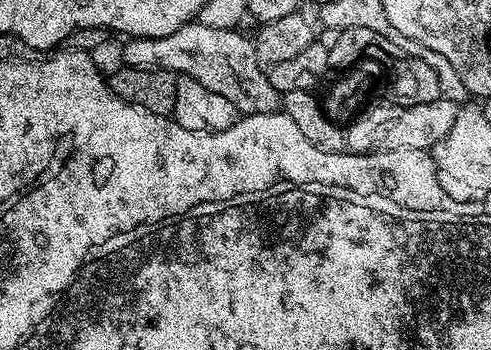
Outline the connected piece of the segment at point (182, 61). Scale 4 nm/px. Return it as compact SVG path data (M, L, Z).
M192 20L185 23L181 28L177 28L177 32L169 32L169 36L131 38L128 41L128 46L123 50L124 59L122 61L138 70L169 70L176 76L181 74L189 76L193 80L197 80L197 84L205 84L205 88L209 88L209 92L217 92L217 96L225 96L225 100L230 100L238 108L240 115L274 115L280 109L281 95L267 79L267 70L259 61L254 41L248 35L246 38L245 35L239 33L238 29L209 28L198 20Z

